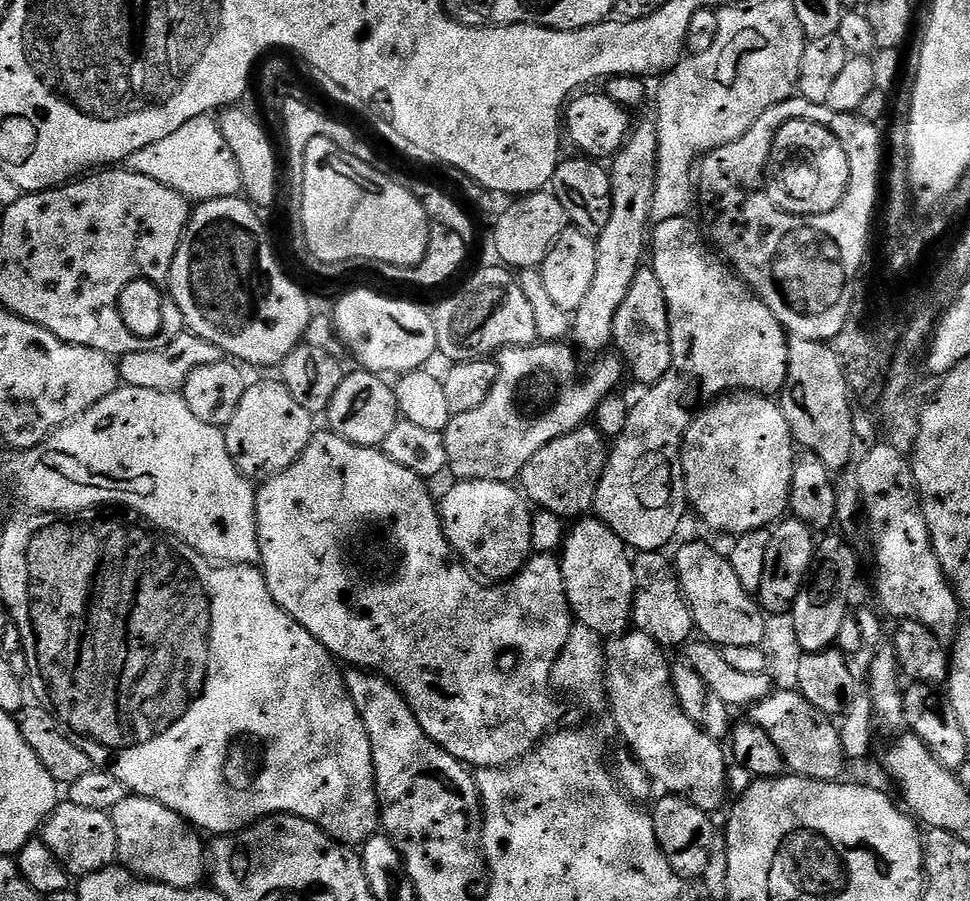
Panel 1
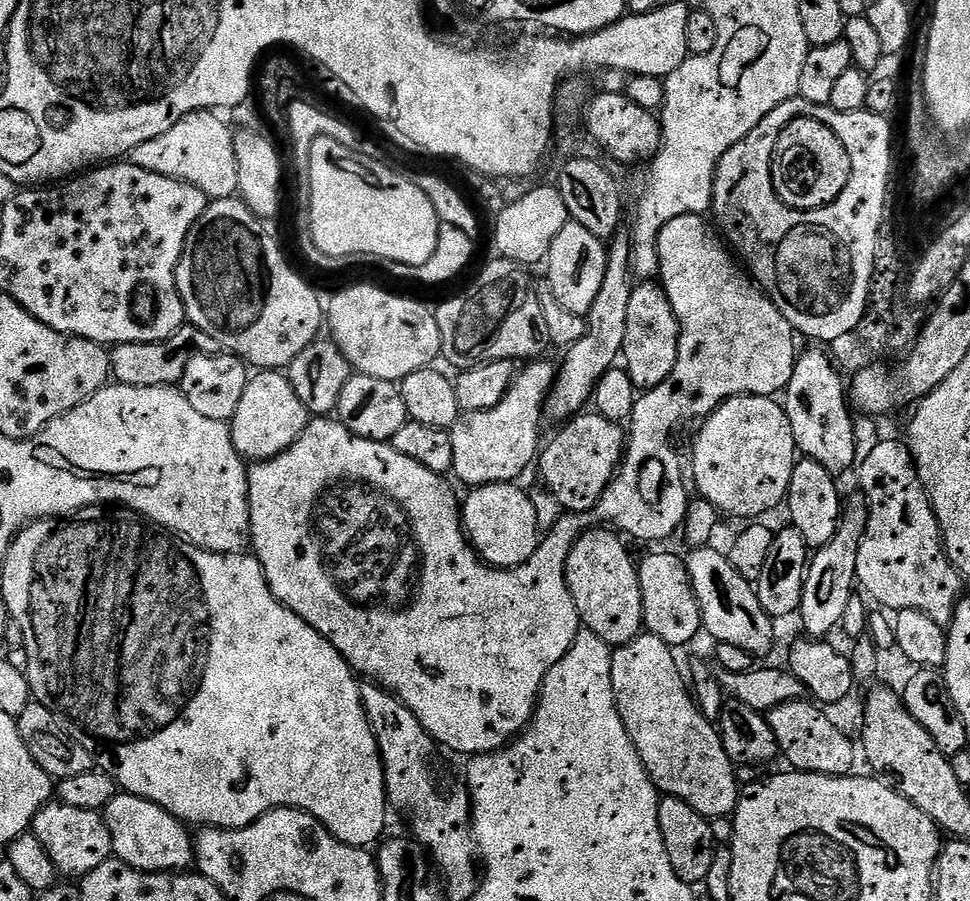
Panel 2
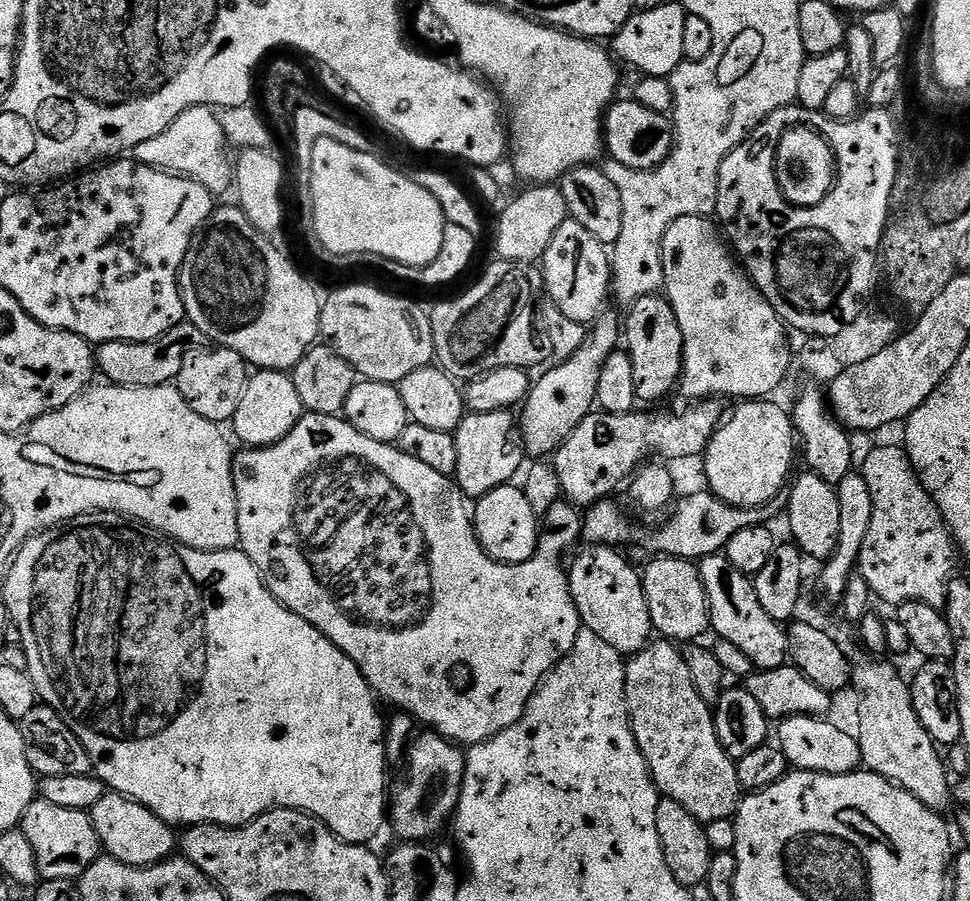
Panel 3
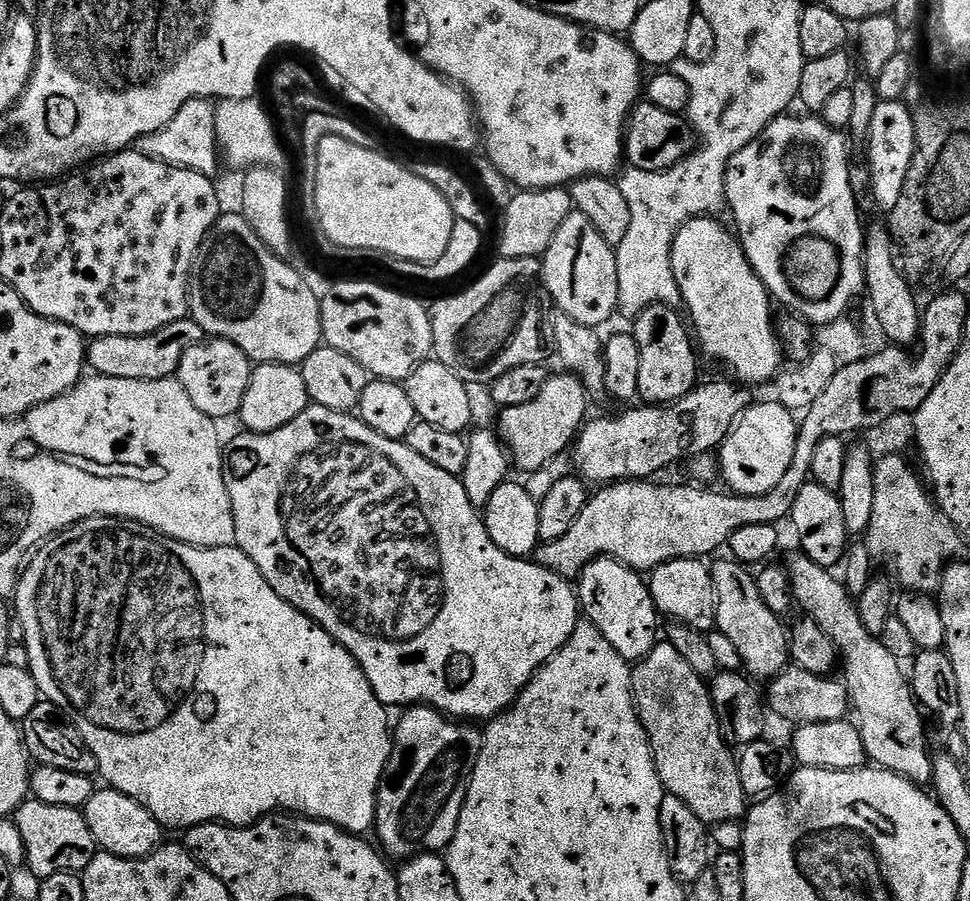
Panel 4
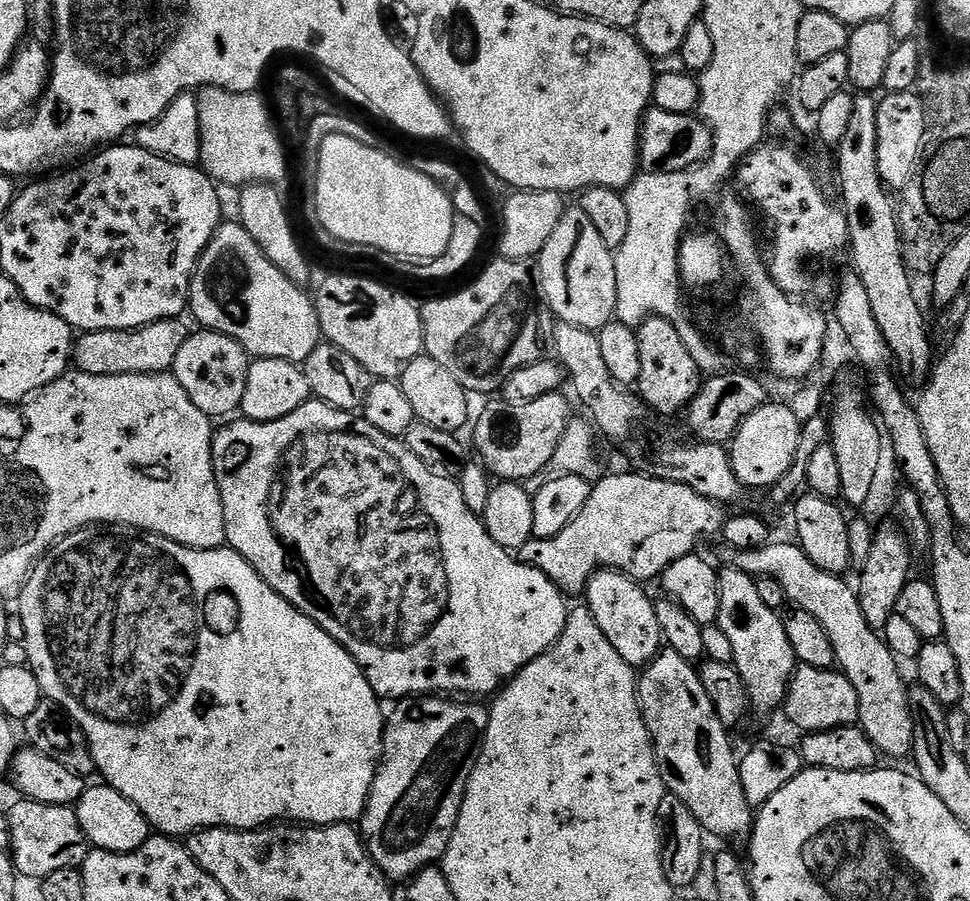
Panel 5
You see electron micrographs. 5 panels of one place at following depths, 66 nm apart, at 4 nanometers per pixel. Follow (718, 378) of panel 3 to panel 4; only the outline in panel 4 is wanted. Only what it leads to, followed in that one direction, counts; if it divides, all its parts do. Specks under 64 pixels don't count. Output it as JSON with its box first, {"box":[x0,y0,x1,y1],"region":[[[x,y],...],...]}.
{"box":[671,217,782,386],"region":[[[693,217],[682,225],[672,240],[671,270],[679,286],[681,301],[688,308],[695,343],[703,355],[705,352],[710,359],[725,364],[733,372],[729,373],[745,386],[775,381],[782,368],[782,341],[774,320],[772,324],[772,299],[750,266],[739,239],[715,220],[713,217]]]}

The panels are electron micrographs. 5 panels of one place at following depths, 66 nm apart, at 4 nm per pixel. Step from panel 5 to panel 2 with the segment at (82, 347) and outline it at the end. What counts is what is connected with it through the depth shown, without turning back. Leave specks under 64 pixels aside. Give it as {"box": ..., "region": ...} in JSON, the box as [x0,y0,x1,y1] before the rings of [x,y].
{"box":[111,326,221,388],"region":[[[185,326],[175,332],[170,338],[158,342],[134,342],[133,344],[118,344],[111,349],[112,361],[111,379],[117,384],[134,386],[158,386],[167,388],[179,385],[182,374],[186,370],[186,362],[190,358],[202,354],[217,355],[221,351],[220,343],[210,334],[191,326]]]}

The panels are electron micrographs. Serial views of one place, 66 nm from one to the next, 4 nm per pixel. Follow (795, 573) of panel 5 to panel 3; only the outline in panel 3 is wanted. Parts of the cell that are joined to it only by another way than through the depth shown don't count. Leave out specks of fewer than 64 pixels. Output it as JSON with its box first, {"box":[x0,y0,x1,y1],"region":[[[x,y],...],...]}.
{"box":[850,658,954,813],"region":[[[866,658],[852,669],[850,681],[851,691],[856,691],[856,720],[860,723],[858,739],[860,741],[860,759],[863,767],[870,772],[876,772],[897,784],[902,790],[914,794],[922,806],[932,812],[947,813],[948,803],[954,800],[954,788],[948,785],[950,773],[946,767],[945,757],[941,749],[932,741],[930,734],[922,726],[918,714],[914,710],[912,689],[894,669],[888,664],[875,664],[876,660]]]}

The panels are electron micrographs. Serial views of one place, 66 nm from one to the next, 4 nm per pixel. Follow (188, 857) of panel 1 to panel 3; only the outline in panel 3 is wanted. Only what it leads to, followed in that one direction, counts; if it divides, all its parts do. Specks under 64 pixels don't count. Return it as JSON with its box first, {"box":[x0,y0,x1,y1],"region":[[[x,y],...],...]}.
{"box":[90,791,178,868],"region":[[[105,791],[104,796],[98,798],[98,802],[91,808],[90,815],[101,849],[118,862],[145,868],[151,864],[160,864],[177,851],[178,836],[172,833],[175,832],[173,825],[162,822],[158,814],[136,800],[123,796],[121,792]]]}

